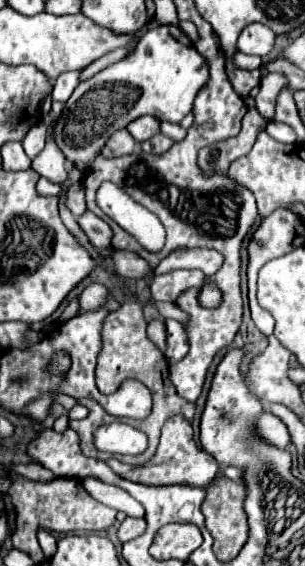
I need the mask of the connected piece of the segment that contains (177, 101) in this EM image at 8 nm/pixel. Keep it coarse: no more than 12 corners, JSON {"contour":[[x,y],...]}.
{"contour":[[177,25],[153,27],[81,81],[51,135],[85,171],[115,131],[179,123],[207,63]]}

